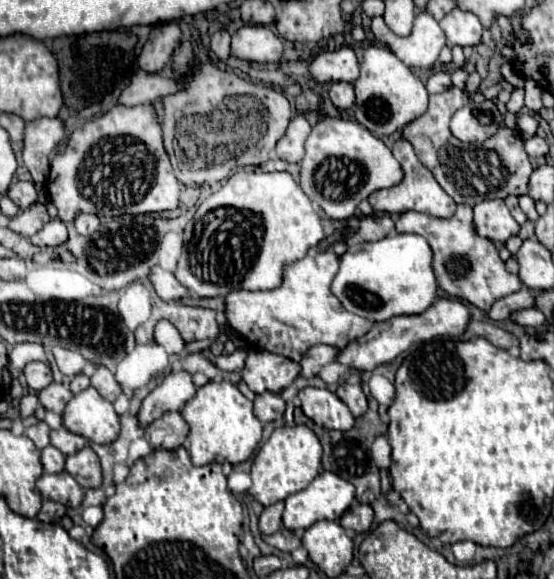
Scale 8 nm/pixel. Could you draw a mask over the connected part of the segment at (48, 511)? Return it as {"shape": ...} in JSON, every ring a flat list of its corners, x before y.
{"shape":[[45,499,43,507,41,507,39,515,37,515,37,519,39,521,47,521,47,523,57,523,65,513,67,513,65,505,61,505,57,501,51,501,51,499]]}

